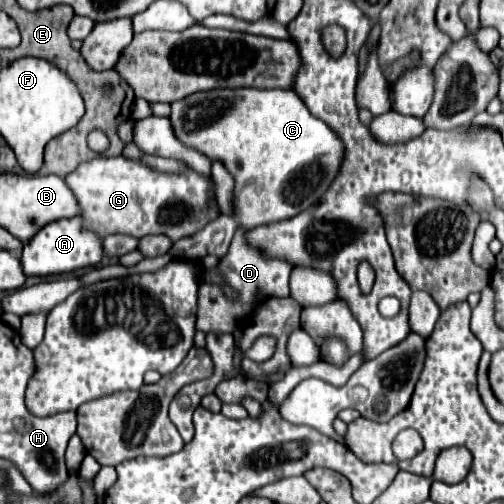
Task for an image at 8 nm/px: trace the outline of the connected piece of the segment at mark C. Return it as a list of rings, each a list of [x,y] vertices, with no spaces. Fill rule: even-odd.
[[[210,89],[188,95],[180,101],[170,103],[170,123],[174,135],[196,151],[202,151],[210,161],[222,161],[222,165],[234,177],[232,191],[232,215],[220,215],[208,225],[204,225],[198,233],[188,239],[178,241],[172,249],[176,257],[198,259],[208,253],[222,259],[228,252],[230,243],[238,227],[258,227],[264,223],[274,223],[282,219],[290,219],[300,211],[314,205],[320,195],[328,189],[332,179],[338,173],[342,163],[344,147],[342,141],[332,129],[316,119],[304,101],[292,89]]]

